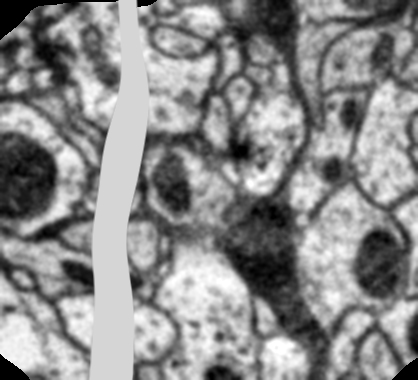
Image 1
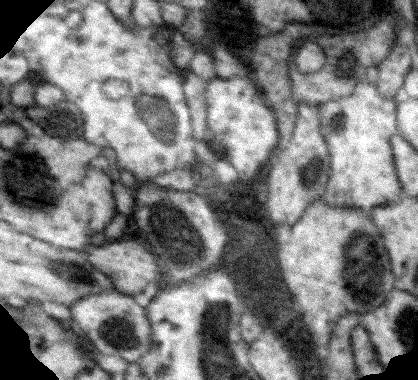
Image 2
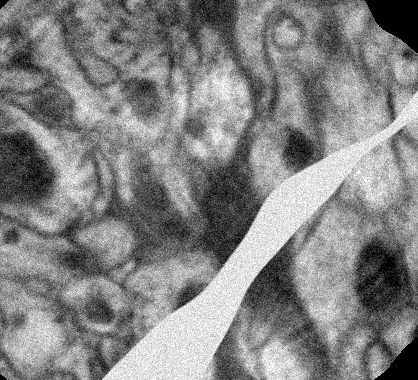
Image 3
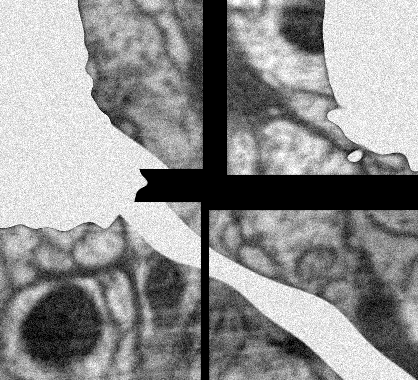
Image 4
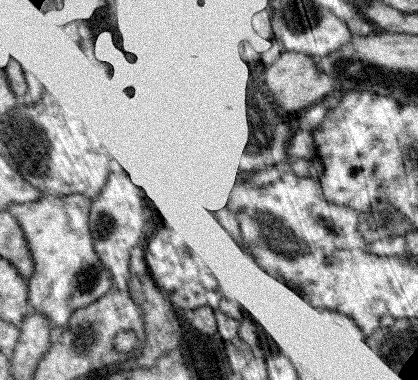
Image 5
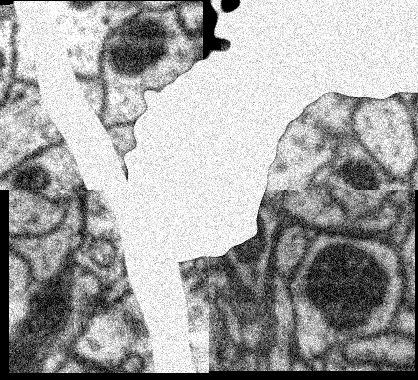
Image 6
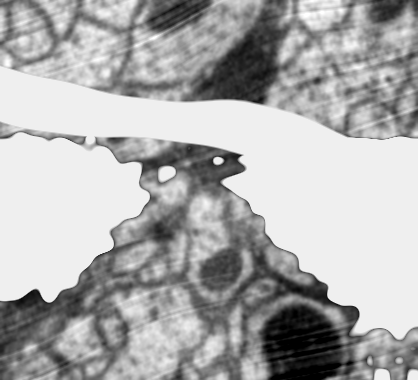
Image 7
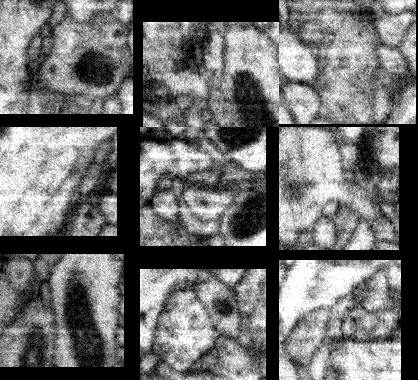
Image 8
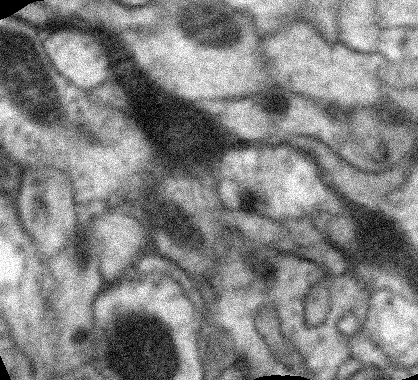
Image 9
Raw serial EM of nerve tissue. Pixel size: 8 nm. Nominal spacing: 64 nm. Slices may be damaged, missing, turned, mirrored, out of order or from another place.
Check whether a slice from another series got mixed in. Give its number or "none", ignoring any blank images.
8

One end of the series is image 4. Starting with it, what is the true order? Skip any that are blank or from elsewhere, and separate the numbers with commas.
4, 6, 7, 1, 9, 3, 2, 5

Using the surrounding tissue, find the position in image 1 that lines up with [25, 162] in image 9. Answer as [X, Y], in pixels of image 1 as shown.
[162, 366]

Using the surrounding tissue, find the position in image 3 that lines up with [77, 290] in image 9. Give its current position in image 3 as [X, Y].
[50, 255]

